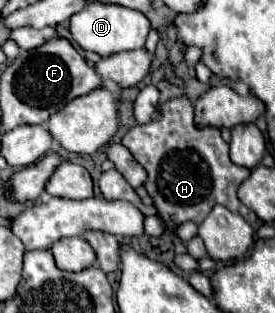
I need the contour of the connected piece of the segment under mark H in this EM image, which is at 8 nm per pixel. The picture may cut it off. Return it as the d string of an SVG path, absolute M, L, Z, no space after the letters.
M188 96L166 100L160 106L160 114L162 118L158 122L132 126L124 134L122 146L126 146L136 162L146 168L146 190L150 196L156 196L154 204L164 226L172 230L186 220L200 224L214 204L224 204L232 212L242 214L242 218L252 224L256 220L256 214L236 196L238 186L250 176L250 170L232 164L228 156L228 144L224 142L220 128L196 128L194 104Z

